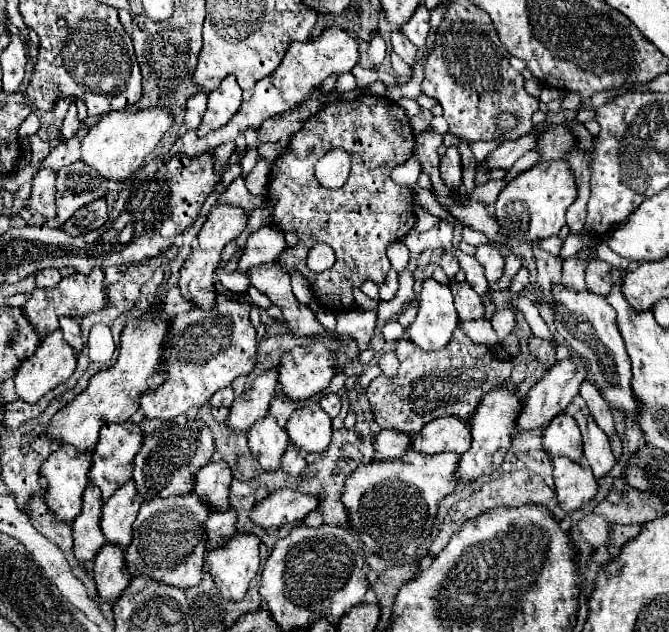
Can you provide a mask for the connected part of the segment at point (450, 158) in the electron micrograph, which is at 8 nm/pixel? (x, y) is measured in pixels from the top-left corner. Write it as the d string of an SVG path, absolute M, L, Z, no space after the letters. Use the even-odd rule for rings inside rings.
M448 147L440 159L440 175L450 189L458 189L462 185L462 163L456 147Z

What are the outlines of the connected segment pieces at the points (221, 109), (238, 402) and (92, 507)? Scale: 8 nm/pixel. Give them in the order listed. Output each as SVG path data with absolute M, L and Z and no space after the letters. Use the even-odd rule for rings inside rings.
M226 77L220 83L220 87L208 95L208 109L196 133L204 137L208 131L226 125L232 119L232 115L240 109L240 103L242 103L242 89L236 85L234 77Z
M276 367L262 373L260 377L256 377L252 387L234 399L234 403L230 407L228 425L232 425L232 429L248 431L258 419L266 417L270 401L276 395L276 385L278 385Z
M88 485L84 491L82 513L74 519L74 553L80 561L90 561L106 543L106 537L100 529L102 517L102 493L98 487Z

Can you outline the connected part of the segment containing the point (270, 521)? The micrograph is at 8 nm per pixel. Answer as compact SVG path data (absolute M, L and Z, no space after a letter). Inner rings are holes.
M280 489L262 499L256 509L252 509L252 521L264 529L282 527L304 519L320 505L320 497L306 495L294 489Z

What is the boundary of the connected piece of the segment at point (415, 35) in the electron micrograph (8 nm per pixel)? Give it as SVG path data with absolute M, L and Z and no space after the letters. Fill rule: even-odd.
M420 5L416 9L416 13L408 19L408 23L404 23L402 27L402 33L416 45L416 47L422 47L426 43L426 35L430 31L430 25L428 25L428 19L430 19L430 13L424 5Z

